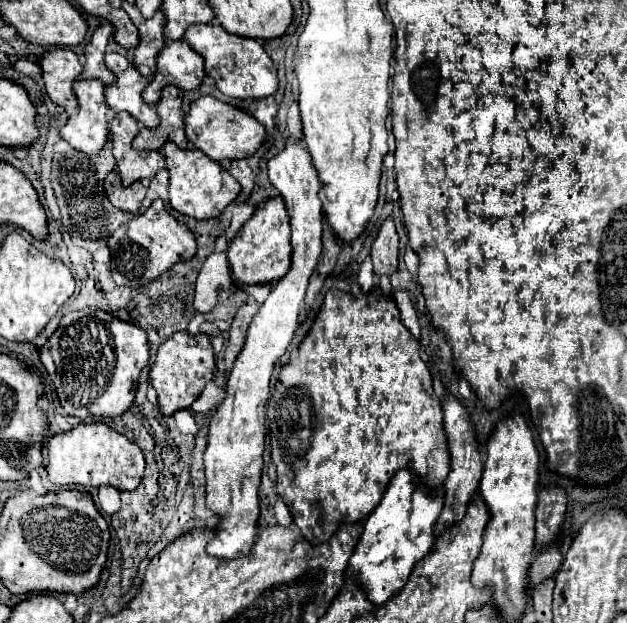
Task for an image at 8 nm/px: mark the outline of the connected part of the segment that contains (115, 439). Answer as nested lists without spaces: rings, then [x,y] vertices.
[[[80,423],[66,433],[58,433],[46,439],[48,447],[48,479],[58,485],[114,485],[116,489],[136,489],[144,473],[144,455],[138,445],[128,441],[122,433],[112,427],[96,423]]]

